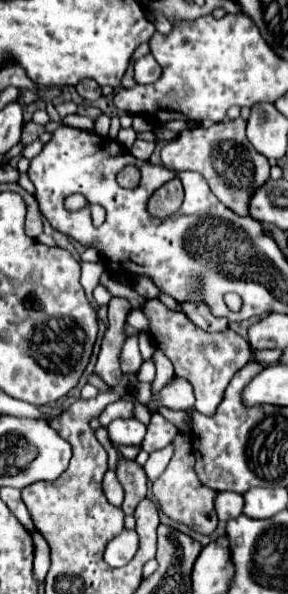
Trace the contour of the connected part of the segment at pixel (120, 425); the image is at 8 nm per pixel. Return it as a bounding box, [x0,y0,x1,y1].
[107,419,145,445]

